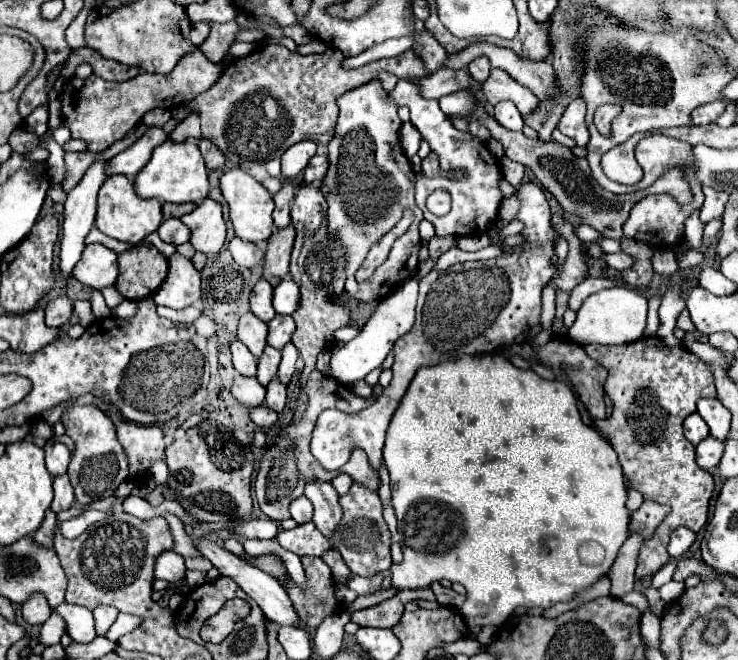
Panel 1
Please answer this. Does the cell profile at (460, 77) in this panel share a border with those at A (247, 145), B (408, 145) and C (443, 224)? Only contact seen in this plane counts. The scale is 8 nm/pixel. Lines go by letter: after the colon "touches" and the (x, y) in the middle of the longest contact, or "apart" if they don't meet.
A: touches (423, 77)
B: apart
C: touches (423, 94)

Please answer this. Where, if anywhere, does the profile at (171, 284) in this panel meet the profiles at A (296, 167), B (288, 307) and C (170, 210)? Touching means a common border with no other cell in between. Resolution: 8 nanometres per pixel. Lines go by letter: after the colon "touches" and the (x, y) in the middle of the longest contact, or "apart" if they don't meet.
A: apart
B: apart
C: apart

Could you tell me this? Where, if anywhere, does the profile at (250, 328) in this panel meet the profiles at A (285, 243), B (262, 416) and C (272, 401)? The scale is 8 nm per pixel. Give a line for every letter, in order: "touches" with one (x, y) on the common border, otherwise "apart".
A: apart
B: apart
C: apart

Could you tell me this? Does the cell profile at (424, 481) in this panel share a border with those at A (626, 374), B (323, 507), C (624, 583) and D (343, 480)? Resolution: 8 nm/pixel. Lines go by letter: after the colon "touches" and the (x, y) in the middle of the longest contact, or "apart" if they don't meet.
A: touches (616, 454)
B: apart
C: touches (616, 555)
D: apart

